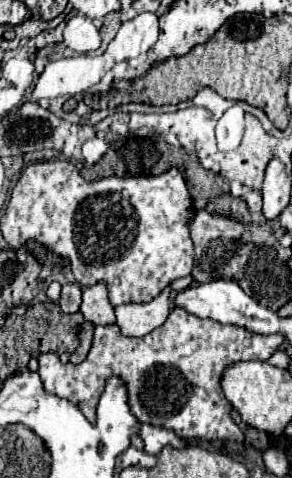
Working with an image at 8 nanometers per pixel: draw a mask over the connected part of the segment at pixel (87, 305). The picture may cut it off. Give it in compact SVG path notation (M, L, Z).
M103 282L83 290L81 312L83 312L85 320L89 320L95 326L115 324L115 308L109 302L109 292L107 292L107 286Z

